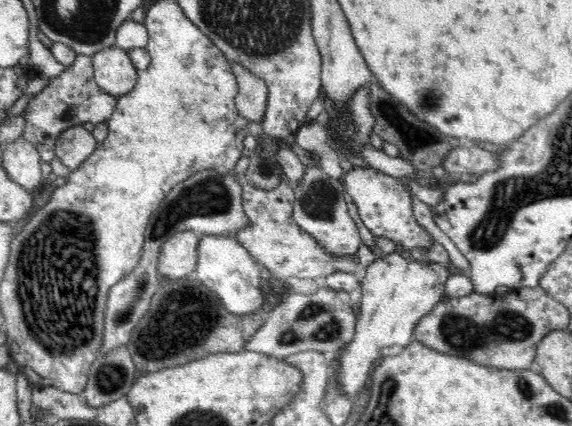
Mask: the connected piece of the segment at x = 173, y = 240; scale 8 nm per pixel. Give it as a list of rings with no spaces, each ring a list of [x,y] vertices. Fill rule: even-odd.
[[[181,230],[169,235],[157,256],[158,271],[164,278],[173,280],[192,276],[197,266],[197,248],[197,233]]]

